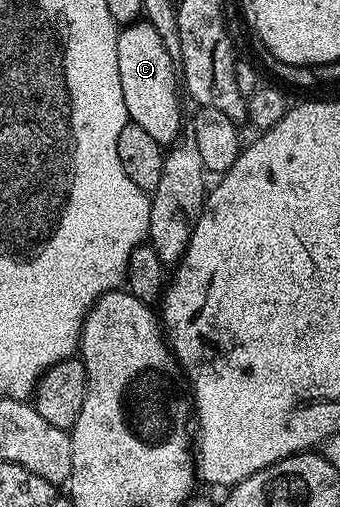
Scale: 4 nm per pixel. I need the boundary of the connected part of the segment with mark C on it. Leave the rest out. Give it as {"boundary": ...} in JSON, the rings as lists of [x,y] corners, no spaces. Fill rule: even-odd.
{"boundary":[[[135,20],[123,25],[116,40],[116,64],[120,64],[120,88],[124,92],[124,108],[129,121],[144,128],[144,132],[148,132],[152,140],[163,144],[177,142],[183,133],[182,102],[178,99],[180,74],[176,69],[176,59],[168,56],[168,48],[164,48],[164,40],[160,40],[160,32],[156,32],[156,28],[152,28],[152,24],[145,20]]]}

